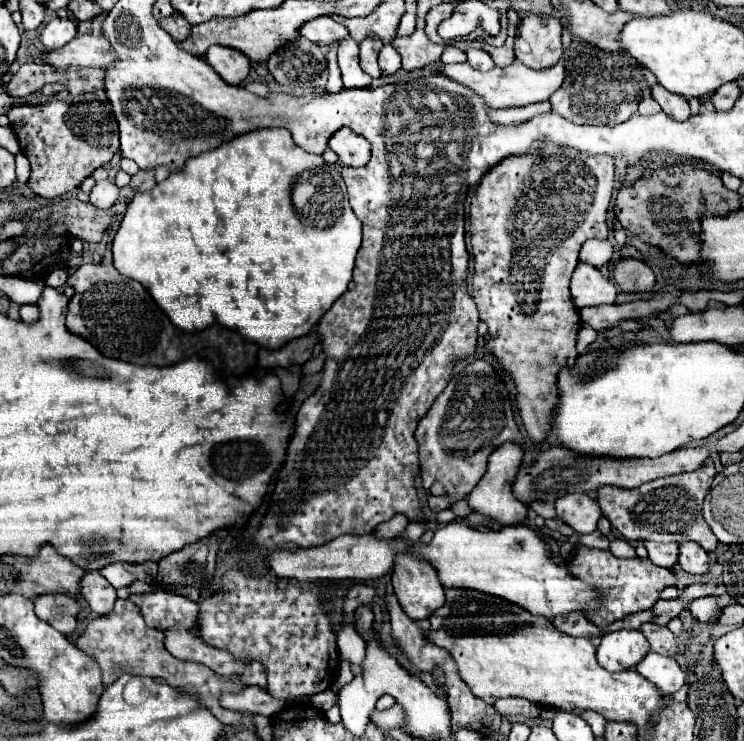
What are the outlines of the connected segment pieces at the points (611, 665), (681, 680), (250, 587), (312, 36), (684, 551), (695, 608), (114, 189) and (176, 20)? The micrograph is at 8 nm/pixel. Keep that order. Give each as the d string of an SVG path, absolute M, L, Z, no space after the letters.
M621 629L601 637L597 661L611 673L635 667L649 653L649 643L641 631Z
M649 653L637 667L637 673L661 689L663 695L673 695L685 685L685 671L671 657Z
M229 571L227 589L203 599L197 631L207 645L225 651L229 649L235 659L257 659L263 663L269 679L267 691L275 699L291 701L303 695L311 697L323 691L323 687L331 689L339 673L335 631L317 599L321 589L325 587L293 579L265 579L249 577L241 571Z
M321 15L319 19L307 21L303 27L299 27L299 33L303 37L307 37L309 41L313 41L317 45L323 45L323 47L327 47L331 43L337 43L345 35L349 35L349 31L343 25L339 25L337 21L333 21L327 15Z
M689 541L679 545L679 565L689 575L705 575L709 571L709 555L701 545Z
M703 597L703 599L695 599L691 603L691 613L697 621L701 623L711 623L717 621L721 609L719 609L719 599L717 597Z
M99 181L91 191L91 203L99 209L111 207L119 197L119 187L111 181Z
M179 13L167 17L167 19L159 19L159 25L175 39L175 41L183 41L189 37L189 31L191 31L191 25L187 23L187 19Z

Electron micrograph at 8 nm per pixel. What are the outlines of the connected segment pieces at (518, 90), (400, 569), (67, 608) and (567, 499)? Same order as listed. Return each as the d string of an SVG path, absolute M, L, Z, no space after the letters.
M515 61L515 63L511 63L505 69L495 67L495 69L487 71L487 73L481 73L481 71L473 69L469 63L457 63L457 65L441 65L441 69L437 73L447 75L449 79L455 79L457 83L469 87L471 91L475 91L487 103L487 107L493 107L493 109L525 107L525 105L531 105L531 103L545 101L545 99L549 99L561 87L561 83L565 79L563 63L557 63L551 69L535 71L535 69L529 69L527 65Z
M395 555L393 577L395 595L411 619L427 619L445 603L445 591L437 579L437 571L417 555Z
M63 593L39 595L35 601L35 615L55 627L65 637L73 635L77 629L77 615L81 611L79 599Z
M571 493L563 495L555 501L557 517L563 519L569 527L577 533L593 533L597 529L597 521L601 517L601 509L595 499L587 497L585 493Z

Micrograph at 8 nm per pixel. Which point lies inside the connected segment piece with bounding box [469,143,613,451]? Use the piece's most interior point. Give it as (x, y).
(529, 217)

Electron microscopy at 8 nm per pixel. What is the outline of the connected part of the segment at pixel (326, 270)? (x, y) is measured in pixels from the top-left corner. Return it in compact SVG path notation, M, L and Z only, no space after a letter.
M267 127L259 131L249 131L247 135L231 139L231 143L223 143L215 151L207 151L207 155L197 155L187 159L185 167L173 171L165 181L157 183L151 191L137 193L129 203L125 217L119 225L119 231L113 239L113 263L115 269L131 277L147 287L155 303L167 313L167 317L183 331L199 331L213 323L225 325L229 329L239 329L239 333L263 347L277 349L291 339L307 335L319 319L331 309L331 305L347 291L351 281L351 271L355 263L355 255L361 247L361 221L355 217L343 177L339 175L339 163L327 165L321 155L307 153L299 145L295 145L291 133L283 127Z

